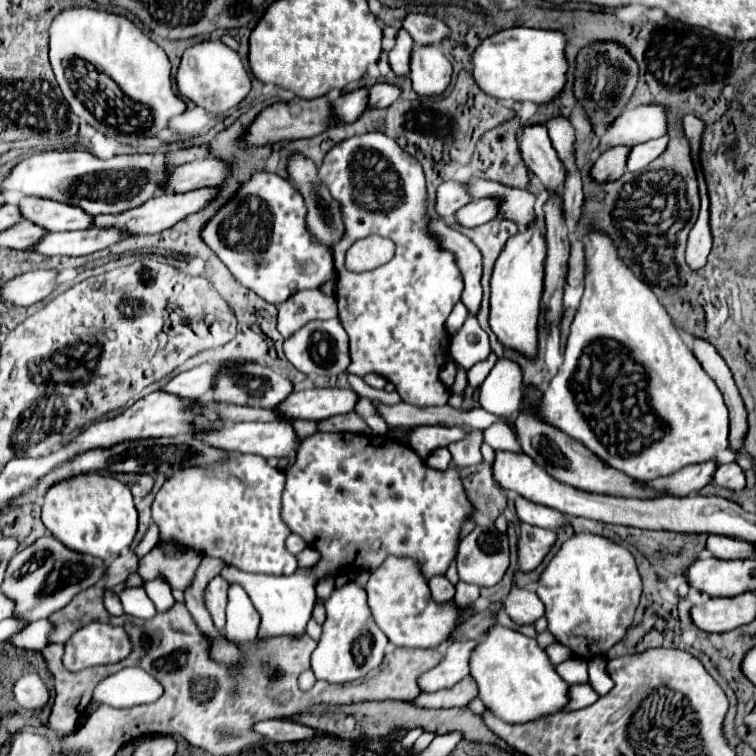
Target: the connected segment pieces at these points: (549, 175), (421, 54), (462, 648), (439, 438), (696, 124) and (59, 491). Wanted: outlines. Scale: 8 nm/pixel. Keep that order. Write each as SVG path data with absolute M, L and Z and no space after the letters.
M541 123L523 125L517 135L517 145L525 165L543 181L545 189L559 191L565 183L565 171L555 155L547 127Z
M415 45L411 53L411 81L419 95L441 95L451 79L451 63L439 45Z
M457 641L451 643L443 659L429 671L425 671L419 679L417 685L421 693L433 693L445 687L453 687L457 681L469 675L469 655L475 647L475 641Z
M421 425L421 427L413 427L409 431L409 441L407 445L417 451L417 455L421 455L423 459L427 459L427 455L433 449L439 447L447 447L451 441L459 441L467 437L467 431L463 427L443 427L443 425Z
M687 115L683 119L683 129L685 129L685 135L687 139L693 137L693 155L697 157L697 153L701 153L701 143L703 143L703 133L705 133L705 123L695 117L695 115Z
M97 473L79 475L51 487L45 495L41 517L43 525L65 547L99 557L101 561L109 561L123 549L131 547L137 531L137 509L129 487L113 477L103 477Z

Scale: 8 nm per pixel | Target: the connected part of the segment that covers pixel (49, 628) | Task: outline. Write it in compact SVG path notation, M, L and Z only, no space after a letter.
M41 619L41 621L31 623L29 627L25 627L21 633L13 635L11 641L17 647L43 651L49 645L49 633L53 633L53 631L55 631L55 625L49 619Z

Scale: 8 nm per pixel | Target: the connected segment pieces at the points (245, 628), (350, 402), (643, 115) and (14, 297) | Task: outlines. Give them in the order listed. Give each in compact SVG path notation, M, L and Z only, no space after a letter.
M231 585L227 603L227 625L223 635L233 645L245 645L257 637L257 629L259 629L259 611L251 603L243 587Z
M313 387L295 391L283 407L277 411L283 411L283 415L291 415L291 419L329 419L333 415L351 413L355 411L355 405L359 401L359 395L353 389L339 389L339 387Z
M651 103L627 107L621 117L605 131L601 137L607 145L639 145L649 139L657 139L667 135L669 107Z
M35 269L11 279L11 283L5 283L1 287L1 297L11 305L27 307L49 297L55 289L57 289L57 271Z

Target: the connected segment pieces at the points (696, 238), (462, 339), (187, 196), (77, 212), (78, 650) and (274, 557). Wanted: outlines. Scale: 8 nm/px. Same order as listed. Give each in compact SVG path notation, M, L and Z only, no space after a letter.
M697 167L697 169L699 169L699 191L701 191L701 213L699 213L695 227L689 233L689 243L687 243L687 263L691 269L703 267L713 247L713 235L709 227L709 193L705 185L705 173L703 173L703 167Z
M469 317L458 333L451 336L448 351L459 365L465 369L489 357L489 337L479 327L477 317Z
M201 187L193 189L187 193L163 193L159 199L151 199L151 203L145 203L143 207L137 207L137 211L125 211L123 215L99 215L95 217L93 227L127 227L133 235L143 235L143 233L161 233L165 229L171 229L175 223L183 221L185 217L203 211L209 203L213 203L219 195L219 187Z
M25 197L21 199L19 209L23 211L25 219L45 227L47 231L75 231L89 229L93 225L93 217L87 215L81 207L53 199Z
M93 621L79 629L67 643L63 665L69 671L81 671L95 665L119 663L133 649L129 633L121 625Z
M233 455L223 467L201 469L189 467L185 471L175 471L159 489L153 501L153 523L159 527L159 541L175 543L183 547L197 549L205 557L215 557L231 567L247 573L265 575L291 575L297 571L295 555L285 549L285 539L291 531L279 515L279 501L283 491L283 471L271 467L267 459L259 455Z

